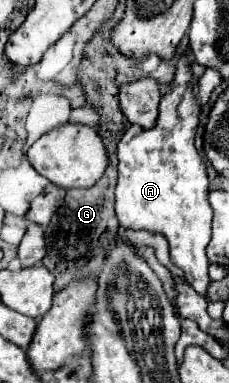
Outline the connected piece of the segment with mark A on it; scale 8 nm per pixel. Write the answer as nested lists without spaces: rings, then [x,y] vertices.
[[[185,50],[177,62],[171,90],[161,98],[159,118],[151,130],[131,126],[119,142],[119,180],[115,190],[115,210],[121,228],[151,230],[165,234],[171,262],[185,272],[195,292],[205,296],[211,282],[207,274],[209,260],[205,248],[211,240],[213,210],[207,200],[209,178],[201,154],[195,148],[199,126],[199,104],[191,74],[191,50]]]

